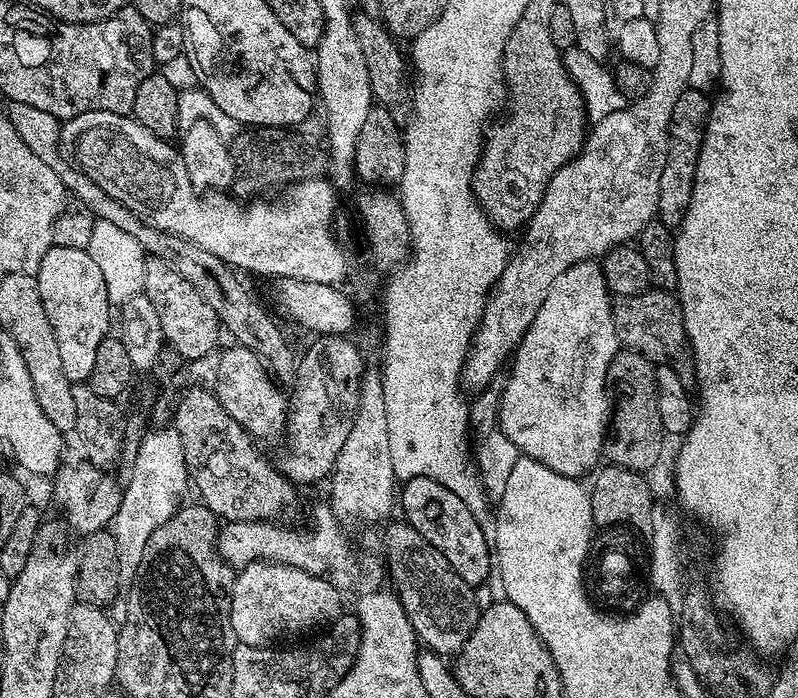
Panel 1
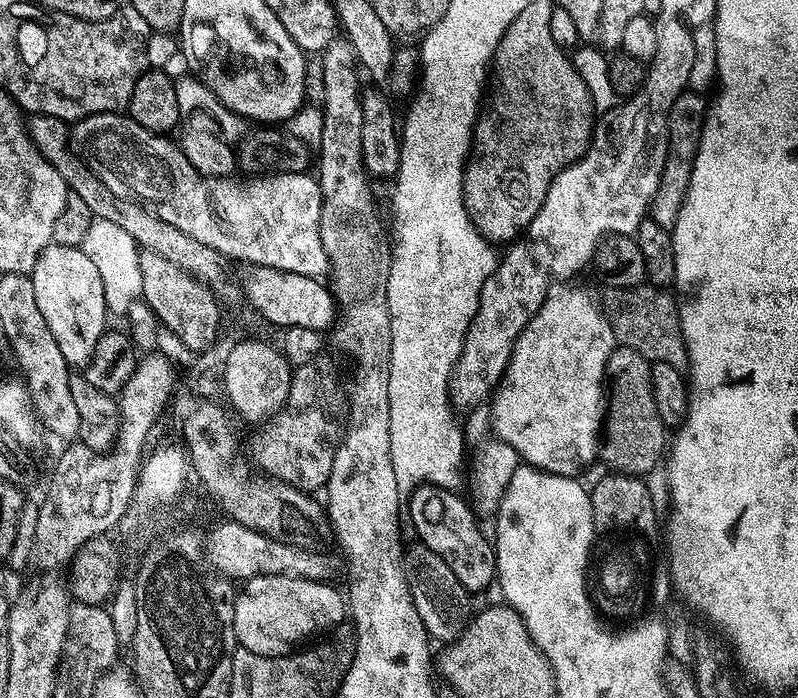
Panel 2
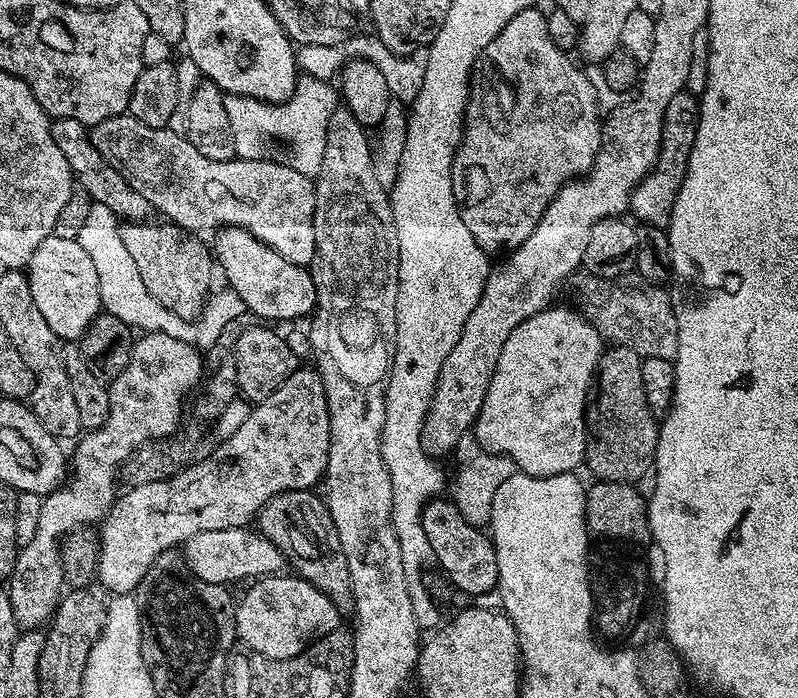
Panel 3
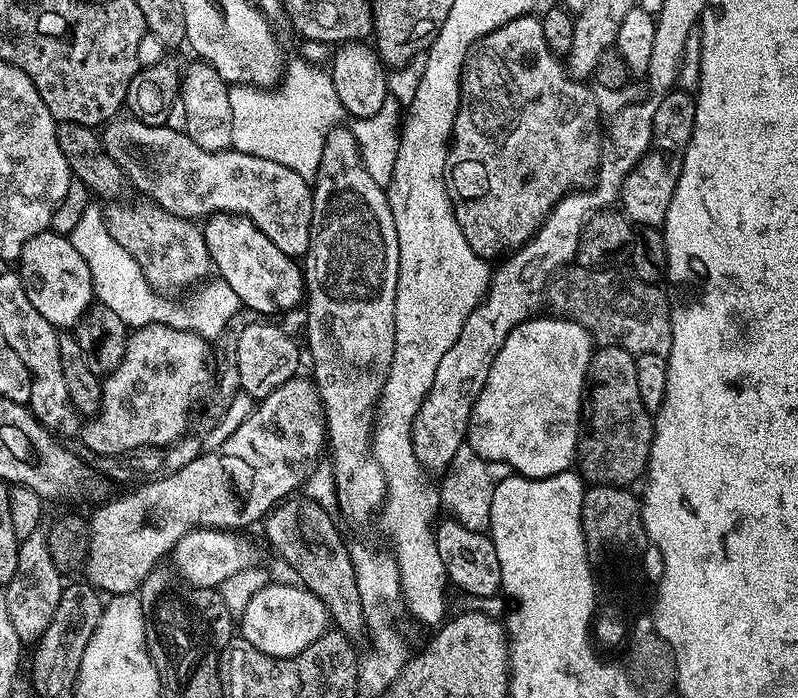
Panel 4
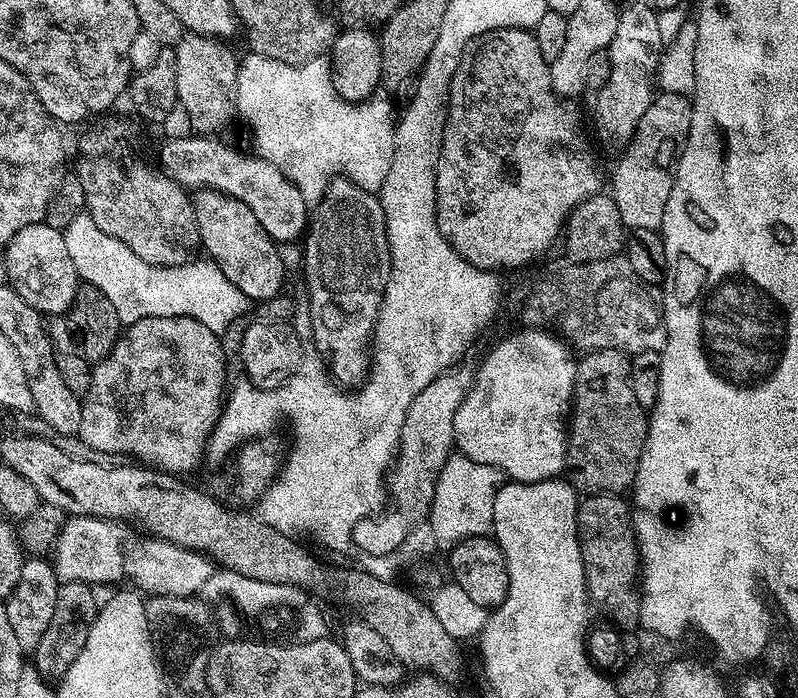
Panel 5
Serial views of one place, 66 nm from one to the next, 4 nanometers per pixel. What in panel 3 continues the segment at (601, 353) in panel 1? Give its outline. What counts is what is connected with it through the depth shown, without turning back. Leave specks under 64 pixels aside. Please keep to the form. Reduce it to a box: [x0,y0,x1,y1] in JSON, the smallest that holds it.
[474,306,602,476]

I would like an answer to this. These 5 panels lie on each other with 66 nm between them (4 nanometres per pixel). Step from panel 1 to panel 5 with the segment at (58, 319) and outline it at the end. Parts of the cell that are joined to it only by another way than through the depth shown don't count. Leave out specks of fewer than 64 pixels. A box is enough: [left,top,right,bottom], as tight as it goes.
[8,222,82,318]

